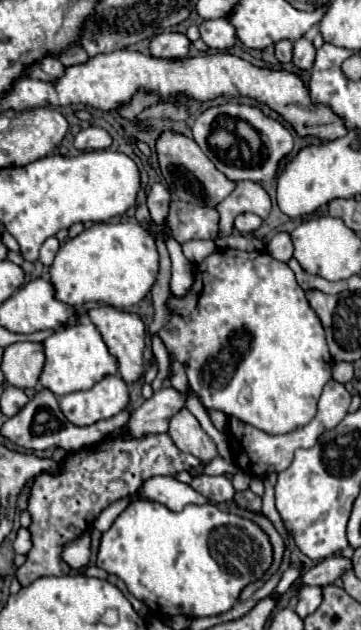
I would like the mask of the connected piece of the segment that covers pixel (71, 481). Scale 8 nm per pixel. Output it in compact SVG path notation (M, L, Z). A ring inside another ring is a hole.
M168 433L146 435L142 439L128 441L114 437L106 439L96 447L70 453L64 459L58 475L42 473L32 483L28 513L32 517L30 533L34 545L28 551L26 563L16 571L16 577L22 583L22 587L30 585L40 577L68 575L70 567L61 559L62 543L80 537L100 515L100 511L106 509L110 503L134 493L142 487L146 479L188 471L190 467L196 467L200 463L202 461L198 457L180 451ZM92 495L96 495L96 501L92 499Z

